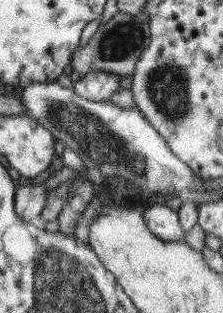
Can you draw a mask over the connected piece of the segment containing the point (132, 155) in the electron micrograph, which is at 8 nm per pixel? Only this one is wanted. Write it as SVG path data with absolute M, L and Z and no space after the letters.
M61 81L50 83L36 83L20 88L17 93L23 99L27 107L26 115L37 119L44 127L47 127L54 135L60 147L72 149L84 165L96 169L104 177L120 177L141 189L148 189L149 192L167 193L176 191L207 191L204 181L184 160L176 157L168 146L160 132L151 124L151 121L144 115L144 112L137 106L123 108L111 100L97 102L78 95L71 84Z

